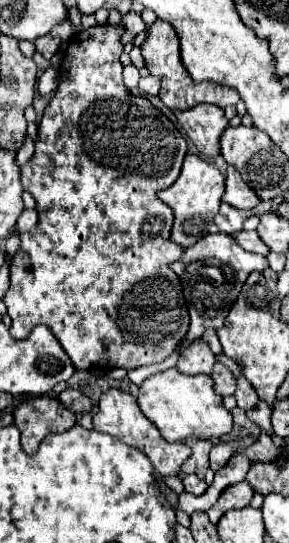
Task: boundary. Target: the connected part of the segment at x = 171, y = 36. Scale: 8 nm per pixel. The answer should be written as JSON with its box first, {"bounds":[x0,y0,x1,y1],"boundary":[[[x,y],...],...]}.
{"bounds":[142,19,240,111],"boundary":[[[158,19],[154,25],[150,25],[150,37],[142,45],[142,55],[144,55],[148,71],[162,79],[160,99],[172,111],[176,111],[176,109],[186,111],[186,109],[192,109],[200,103],[212,103],[212,105],[218,105],[218,107],[226,107],[226,105],[236,105],[240,101],[238,91],[234,91],[232,87],[222,87],[220,83],[210,83],[210,81],[194,83],[190,79],[188,71],[182,67],[180,47],[178,47],[178,33],[170,27],[170,23],[166,23],[162,19]]]}

